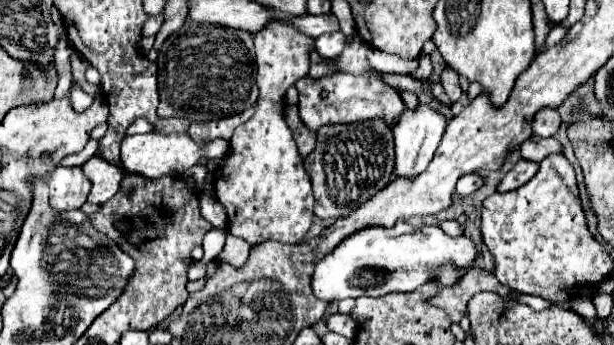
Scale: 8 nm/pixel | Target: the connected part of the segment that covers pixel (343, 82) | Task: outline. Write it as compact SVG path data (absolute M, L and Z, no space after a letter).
M345 72L321 80L305 76L295 86L299 90L299 114L309 130L319 130L323 124L359 122L377 116L387 118L387 124L393 126L405 108L399 92L375 76L351 76Z

